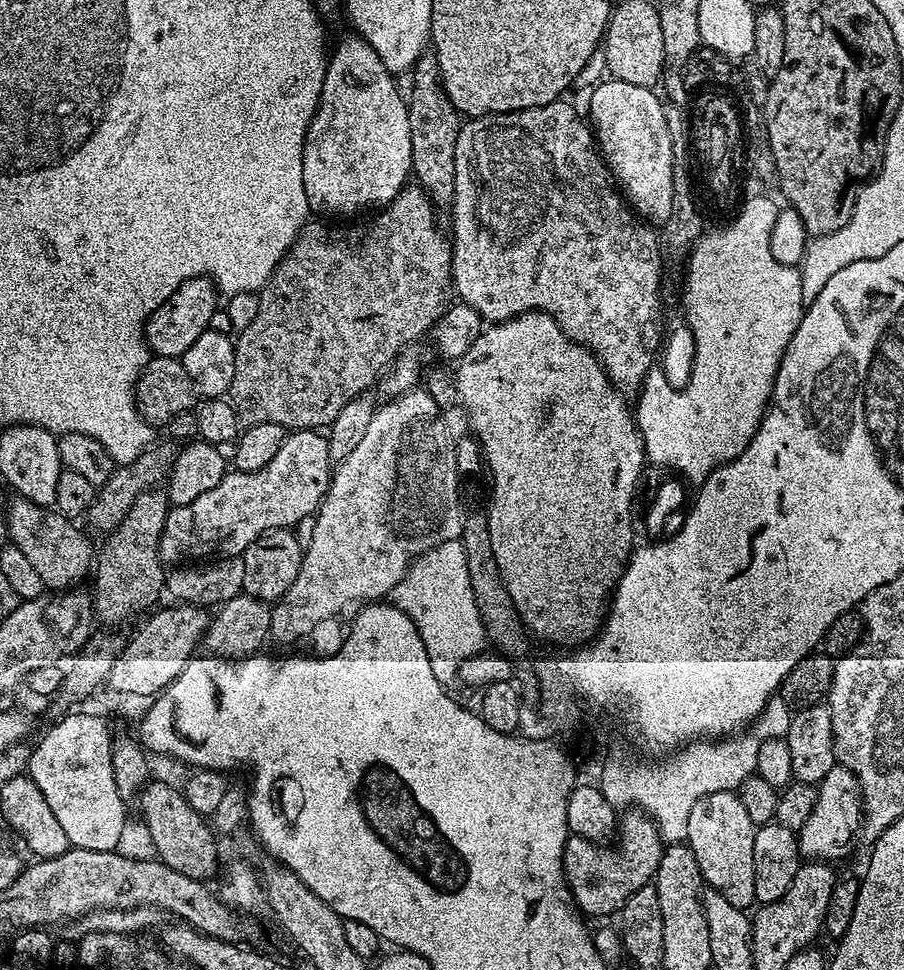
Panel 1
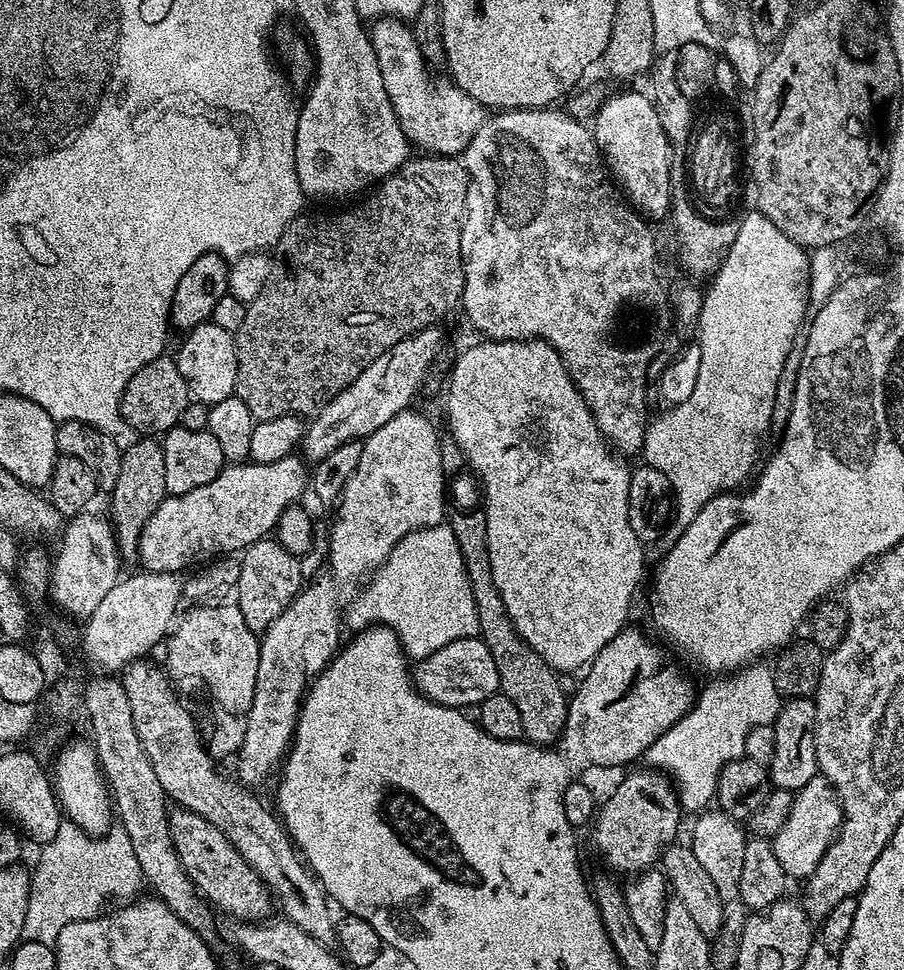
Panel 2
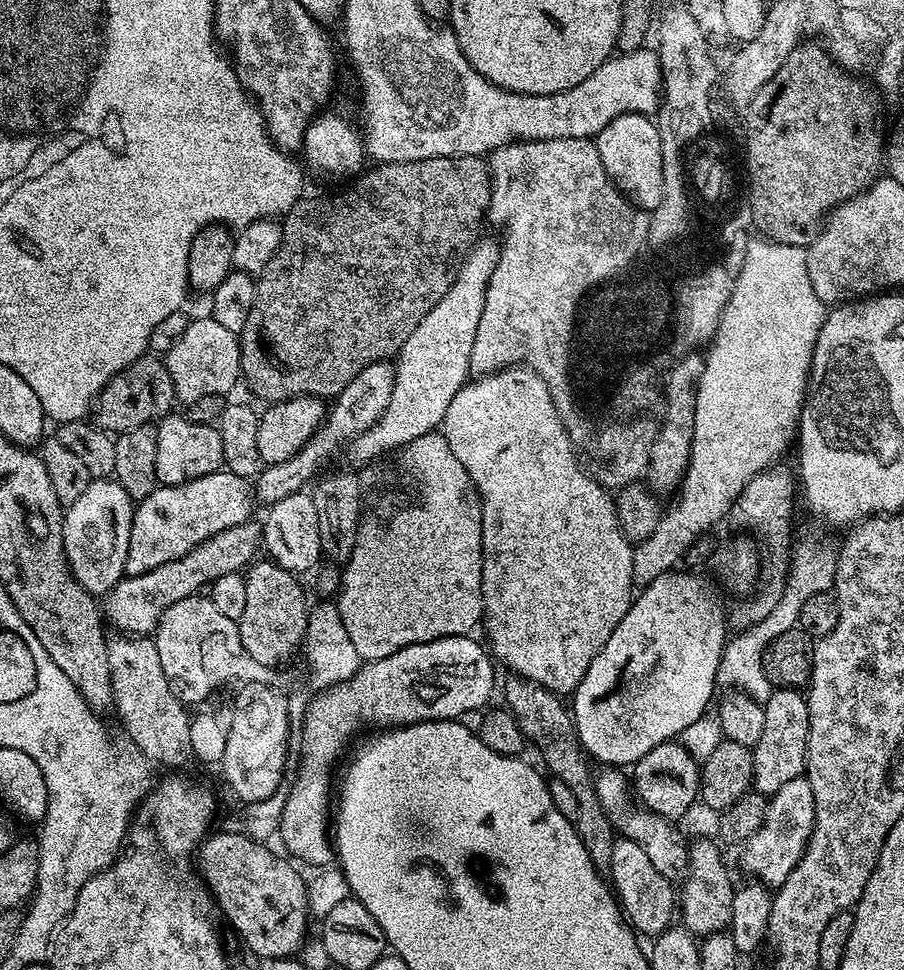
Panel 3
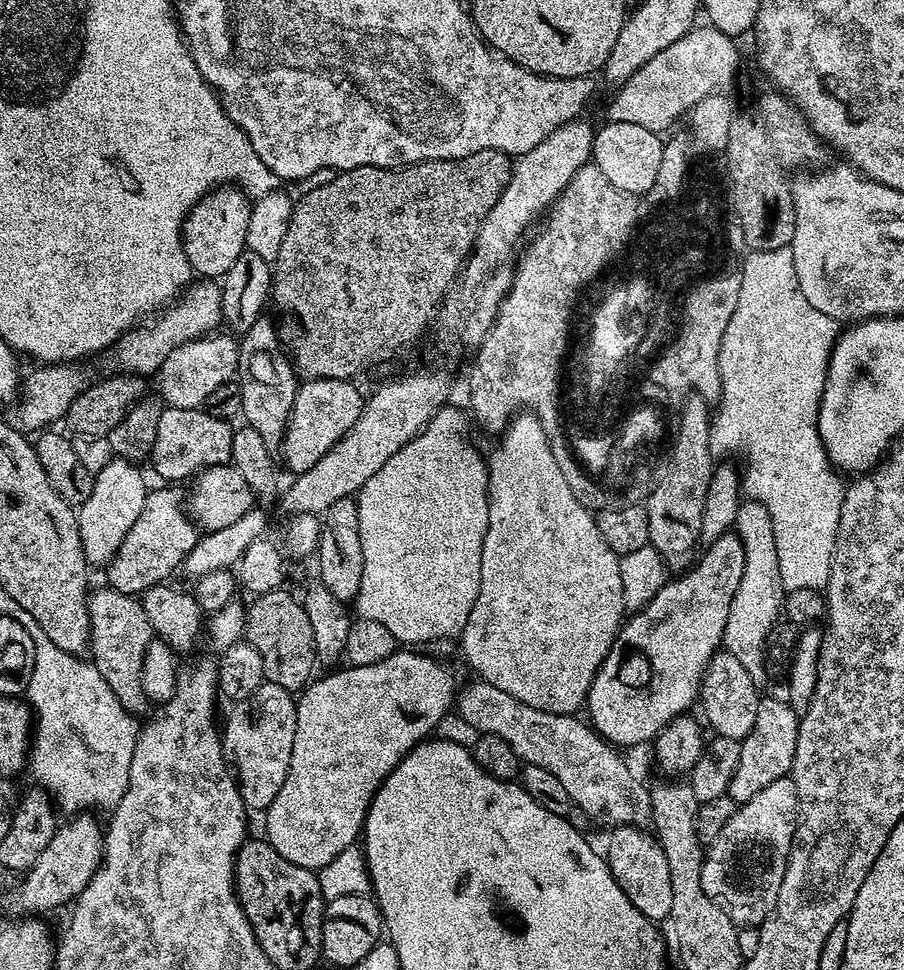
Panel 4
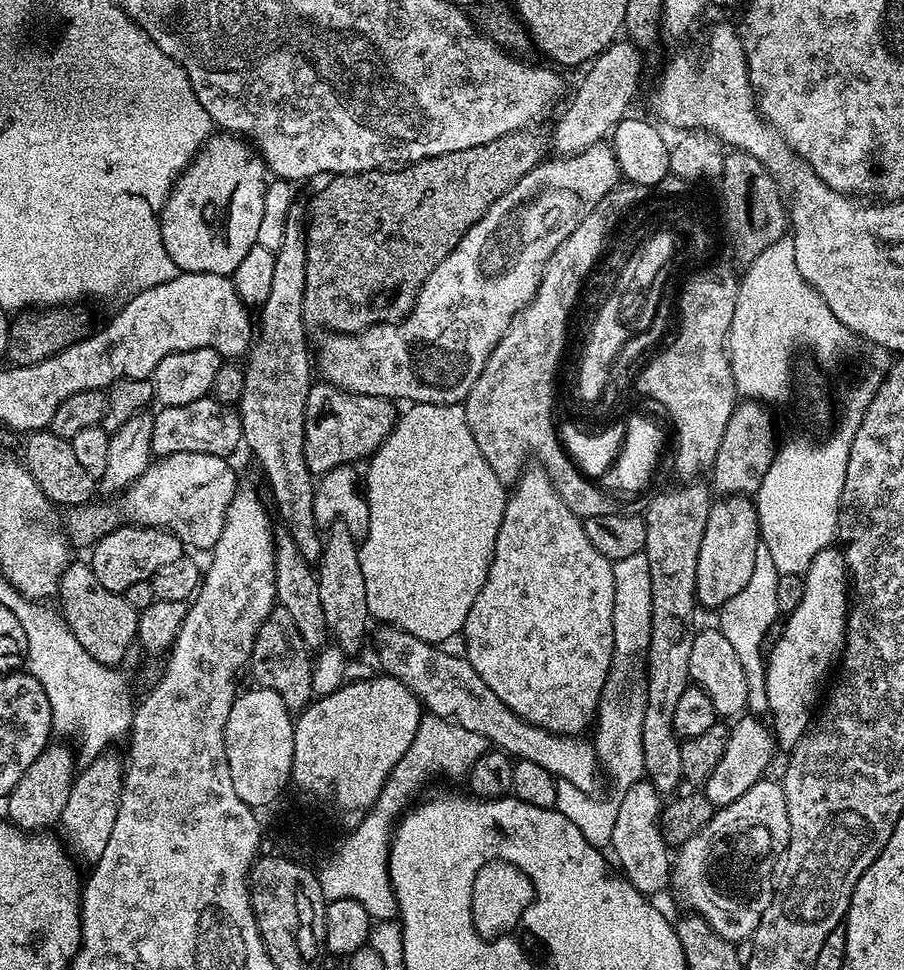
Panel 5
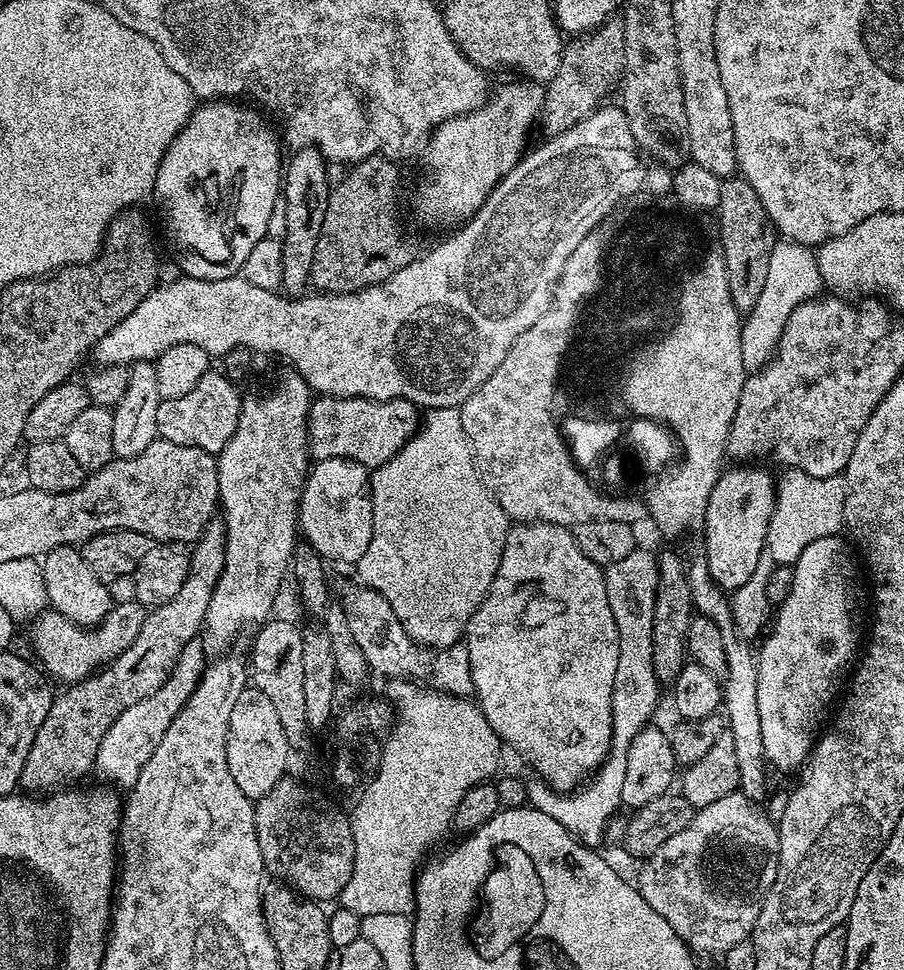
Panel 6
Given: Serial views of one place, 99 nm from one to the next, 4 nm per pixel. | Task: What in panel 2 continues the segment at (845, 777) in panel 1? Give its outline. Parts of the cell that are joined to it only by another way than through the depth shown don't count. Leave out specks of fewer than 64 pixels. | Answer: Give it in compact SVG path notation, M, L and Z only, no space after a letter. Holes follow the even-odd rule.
M819 774L810 778L810 782L806 782L806 786L795 793L786 826L782 826L782 830L778 830L772 840L772 849L778 862L782 862L785 877L797 876L800 882L804 882L810 874L814 874L818 862L822 862L822 854L826 854L826 850L836 839L843 818L840 799L834 786Z

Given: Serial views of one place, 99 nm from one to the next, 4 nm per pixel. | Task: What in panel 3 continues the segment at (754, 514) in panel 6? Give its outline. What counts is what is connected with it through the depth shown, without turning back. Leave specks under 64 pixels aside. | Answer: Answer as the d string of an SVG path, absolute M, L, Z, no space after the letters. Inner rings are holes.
M673 570L666 574L658 574L658 578L654 578L654 582L645 584L639 589L630 610L626 610L622 622L618 622L618 626L614 626L614 634L610 634L610 638L606 638L606 646L602 646L602 650L598 650L598 654L594 654L594 662L590 662L590 670L586 670L582 682L578 682L576 691L571 693L570 711L572 723L576 725L576 739L580 741L580 747L589 757L620 756L620 760L625 766L637 764L642 758L642 754L654 750L654 746L662 746L662 742L683 737L683 732L687 728L694 727L695 724L697 727L709 711L708 703L711 702L712 695L718 691L716 675L720 669L720 654L724 651L724 645L730 636L730 631L728 632L730 620L726 615L726 608L724 612L723 598L716 593L715 586L706 577L680 571Z

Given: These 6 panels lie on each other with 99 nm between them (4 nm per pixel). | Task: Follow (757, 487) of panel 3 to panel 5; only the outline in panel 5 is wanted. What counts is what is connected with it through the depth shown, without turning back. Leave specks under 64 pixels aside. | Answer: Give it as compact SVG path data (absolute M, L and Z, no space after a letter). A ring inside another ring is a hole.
M767 543L758 546L758 558L754 558L754 570L750 573L746 586L730 598L730 602L719 605L720 621L718 627L726 639L734 646L738 659L742 661L742 670L746 673L747 711L761 718L769 715L766 698L766 641L768 631L781 615L778 610L778 578L780 577L777 557Z

